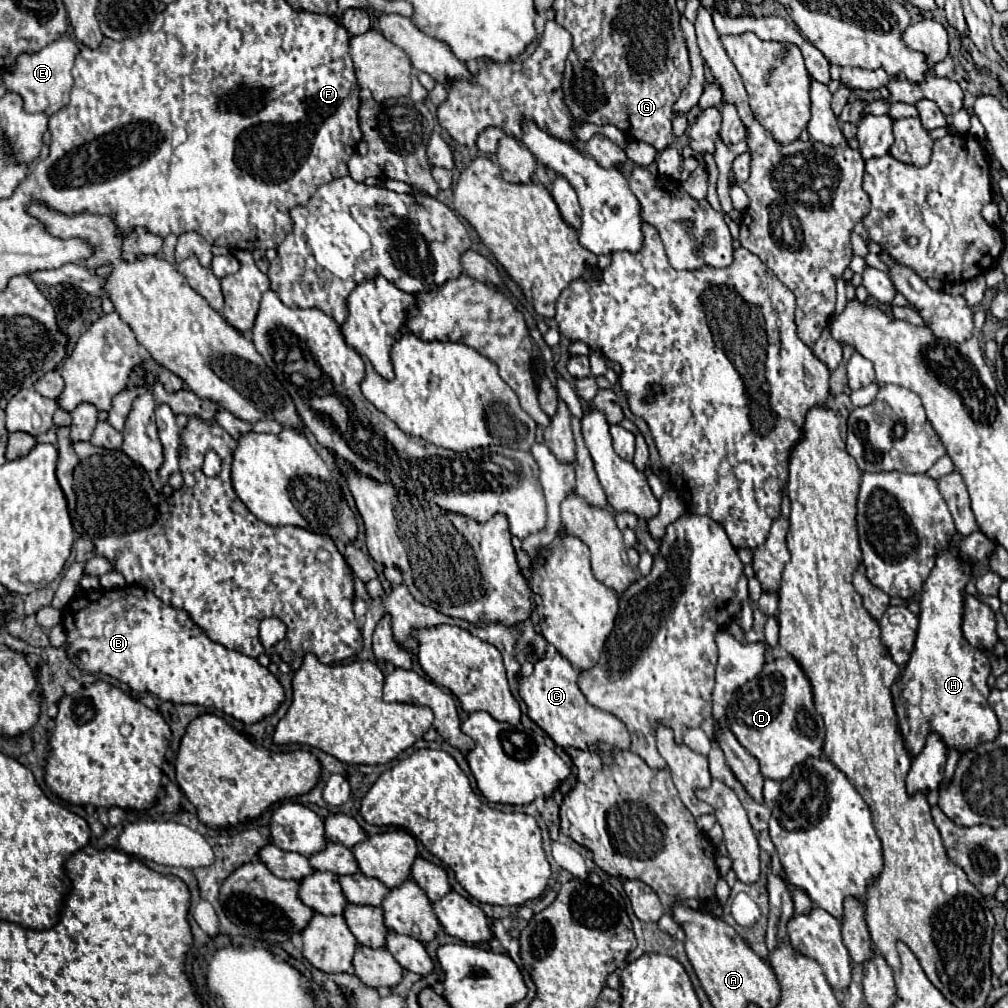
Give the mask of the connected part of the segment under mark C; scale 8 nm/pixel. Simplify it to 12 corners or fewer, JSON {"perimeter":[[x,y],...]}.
{"perimeter":[[563,657],[517,675],[527,715],[563,749],[609,743],[629,731],[587,703]]}

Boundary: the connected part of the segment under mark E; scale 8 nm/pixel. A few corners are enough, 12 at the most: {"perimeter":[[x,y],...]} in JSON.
{"perimeter":[[67,37],[21,53],[1,75],[25,111],[69,103],[79,47]]}

